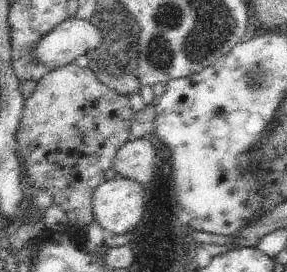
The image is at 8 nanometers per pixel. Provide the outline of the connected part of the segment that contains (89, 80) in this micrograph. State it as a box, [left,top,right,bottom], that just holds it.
[16,63,135,227]

